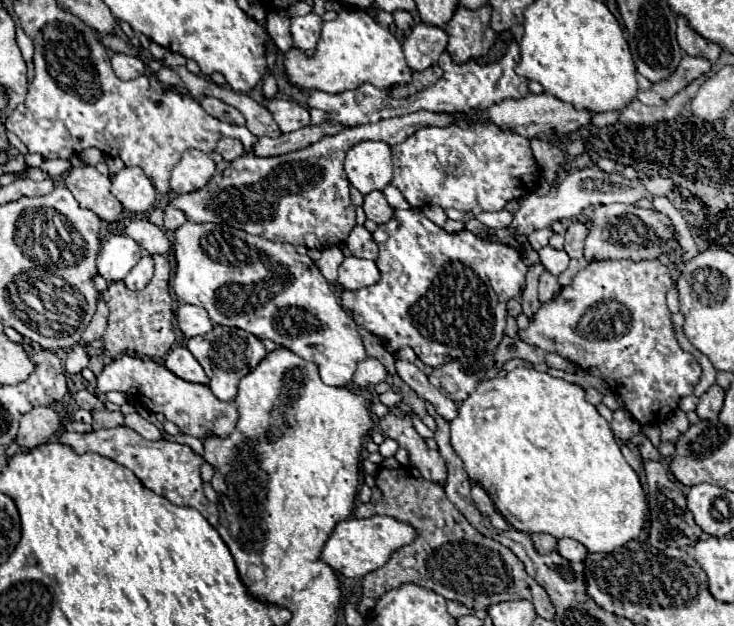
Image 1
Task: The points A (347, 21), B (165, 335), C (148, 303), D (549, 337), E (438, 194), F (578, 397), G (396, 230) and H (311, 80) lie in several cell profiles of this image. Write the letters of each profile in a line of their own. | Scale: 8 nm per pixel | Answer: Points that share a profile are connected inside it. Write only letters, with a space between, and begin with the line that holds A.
A H
B C
D
E
F
G

